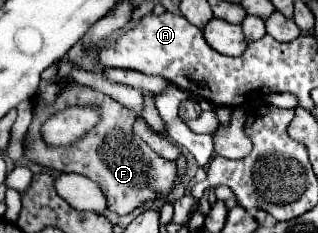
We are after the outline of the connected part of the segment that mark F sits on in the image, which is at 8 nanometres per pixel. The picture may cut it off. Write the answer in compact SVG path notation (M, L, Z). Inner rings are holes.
M85 86L81 90L67 90L61 94L61 98L57 98L57 102L53 106L37 110L37 116L33 116L33 122L29 126L31 146L25 150L25 158L41 164L45 168L51 168L55 172L75 172L75 174L83 174L83 176L91 178L103 190L109 210L123 216L159 196L169 194L169 190L175 182L175 174L177 174L177 166L173 162L163 160L161 156L151 152L151 148L145 142L141 142L137 136L133 136L133 130L131 130L133 122L135 122L133 112L129 112L125 106L121 106L119 102L111 100L109 96L105 96L101 92L95 92ZM89 104L97 106L101 112L101 120L91 132L83 134L77 142L69 144L67 148L45 144L41 126L35 126L37 120L45 122L45 118L51 118L53 114L61 112L63 108L89 106Z

